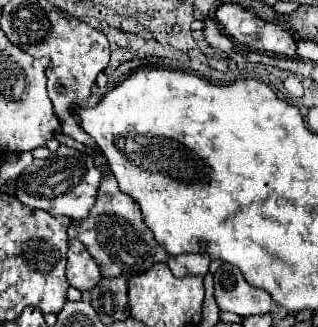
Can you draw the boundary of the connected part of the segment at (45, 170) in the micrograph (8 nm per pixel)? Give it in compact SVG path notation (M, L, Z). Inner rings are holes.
M60 145L58 151L50 153L48 159L34 159L34 163L22 171L18 177L16 197L32 209L42 209L50 215L66 215L74 221L80 221L88 217L90 209L94 207L100 179L102 175L88 153Z

